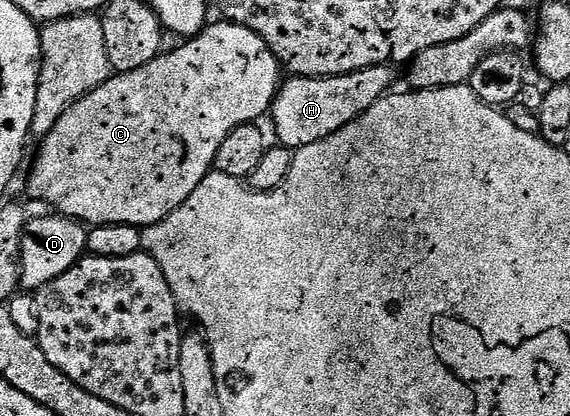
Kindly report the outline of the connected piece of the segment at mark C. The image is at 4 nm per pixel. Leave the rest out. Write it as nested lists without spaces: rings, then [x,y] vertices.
[[[219,20],[216,26],[210,25],[194,40],[187,40],[179,45],[183,46],[177,47],[172,54],[167,52],[154,58],[145,68],[137,68],[128,74],[115,74],[108,78],[96,90],[79,99],[63,113],[61,120],[57,120],[57,124],[50,133],[42,139],[43,147],[40,148],[39,155],[35,158],[31,179],[27,182],[28,192],[37,201],[51,206],[47,208],[54,208],[65,218],[77,218],[91,228],[109,224],[129,224],[144,228],[168,218],[176,208],[186,204],[191,194],[196,193],[206,183],[207,175],[212,173],[215,157],[221,144],[225,144],[225,140],[239,126],[258,123],[260,121],[258,118],[262,114],[264,117],[270,111],[271,105],[275,102],[275,95],[278,94],[281,87],[281,77],[279,78],[281,67],[271,49],[265,44],[265,40],[257,36],[257,32],[226,20]]]

